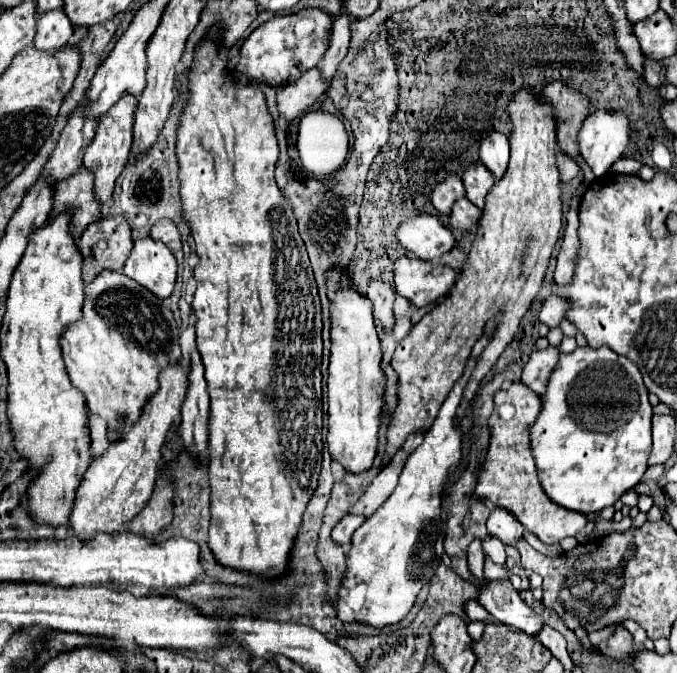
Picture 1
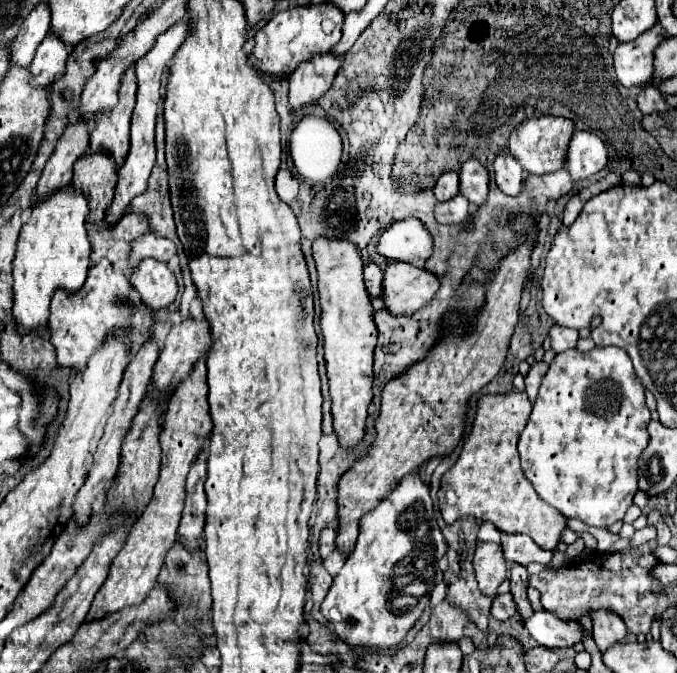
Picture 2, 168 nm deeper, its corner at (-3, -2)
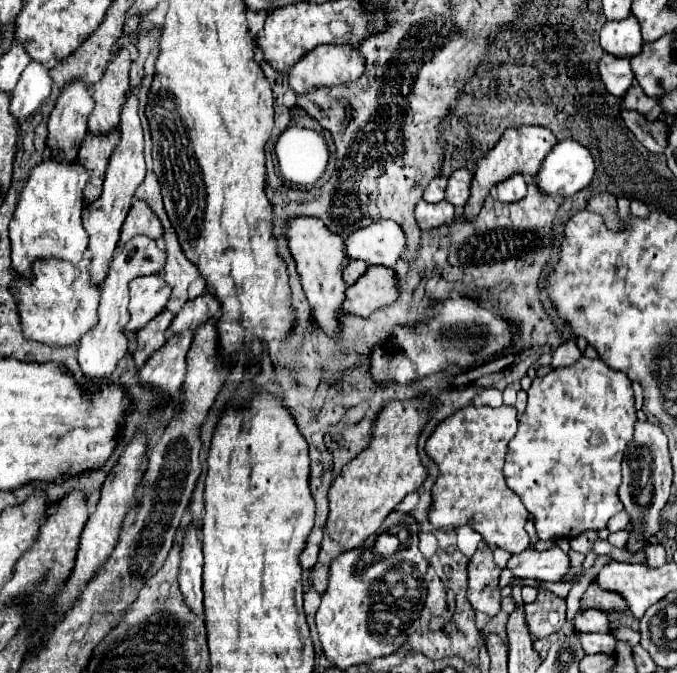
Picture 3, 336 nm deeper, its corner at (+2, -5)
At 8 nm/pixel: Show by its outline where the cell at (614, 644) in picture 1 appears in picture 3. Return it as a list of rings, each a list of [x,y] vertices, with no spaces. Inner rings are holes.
[[[580,609],[580,613],[574,619],[574,629],[580,629],[584,633],[608,633],[610,619],[600,609]]]

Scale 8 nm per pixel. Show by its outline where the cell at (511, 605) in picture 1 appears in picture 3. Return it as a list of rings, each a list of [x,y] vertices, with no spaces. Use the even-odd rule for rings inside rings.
[[[576,631],[580,643],[582,643],[582,649],[584,653],[614,653],[614,645],[616,645],[616,639],[612,633],[606,633],[606,635],[600,635],[600,633],[582,633],[582,631]]]

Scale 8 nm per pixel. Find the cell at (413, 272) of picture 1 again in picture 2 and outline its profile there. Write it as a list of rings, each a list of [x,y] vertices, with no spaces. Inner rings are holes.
[[[389,262],[383,268],[383,292],[379,304],[391,316],[409,316],[439,290],[439,280],[427,270],[405,262]]]

